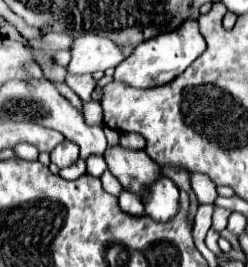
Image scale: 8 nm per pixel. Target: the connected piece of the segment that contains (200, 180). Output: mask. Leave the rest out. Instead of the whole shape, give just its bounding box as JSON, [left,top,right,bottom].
[192,174,218,204]

